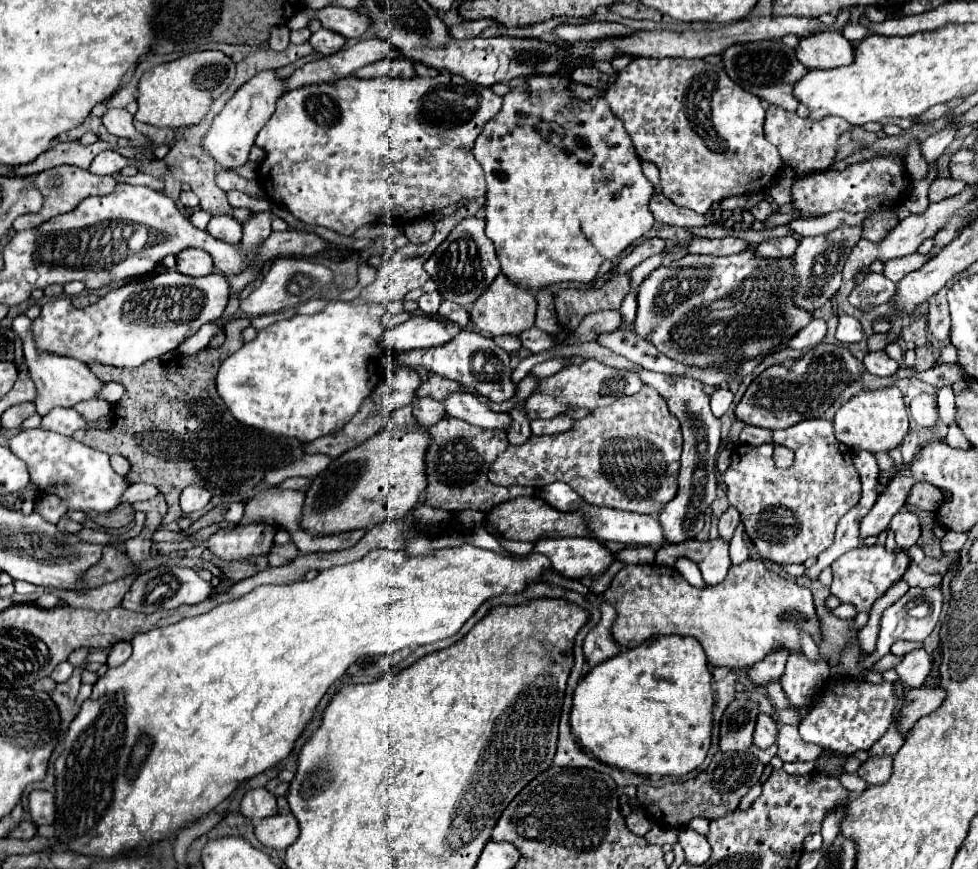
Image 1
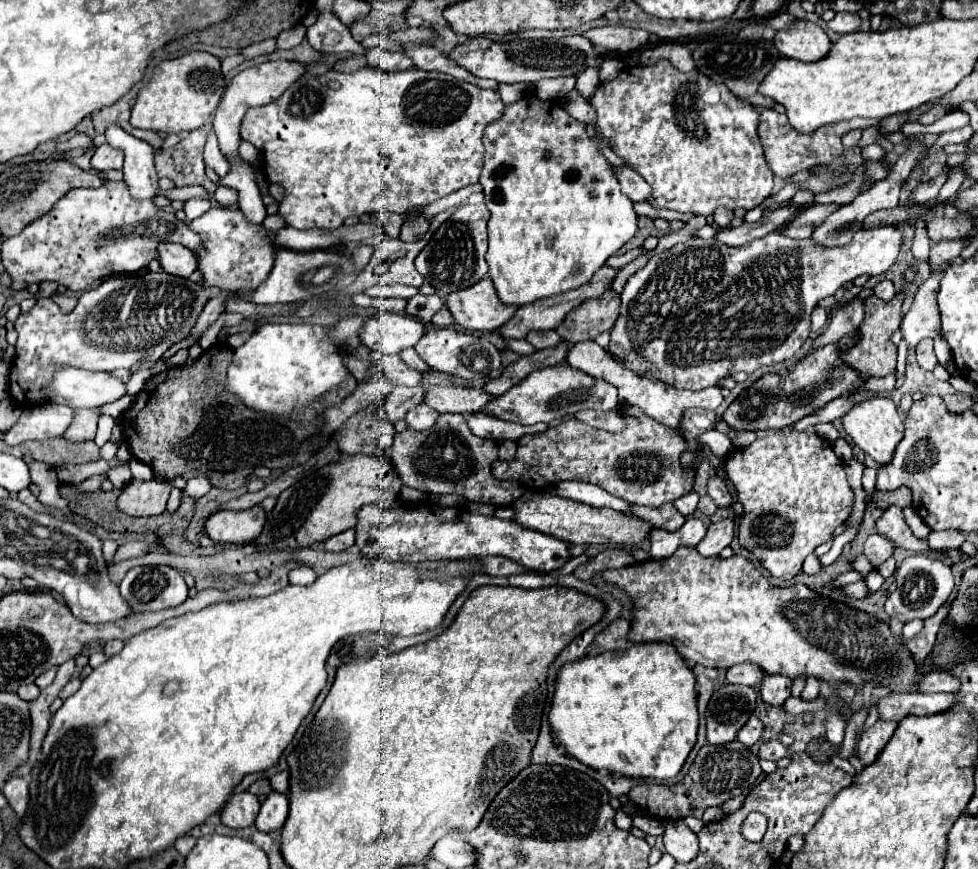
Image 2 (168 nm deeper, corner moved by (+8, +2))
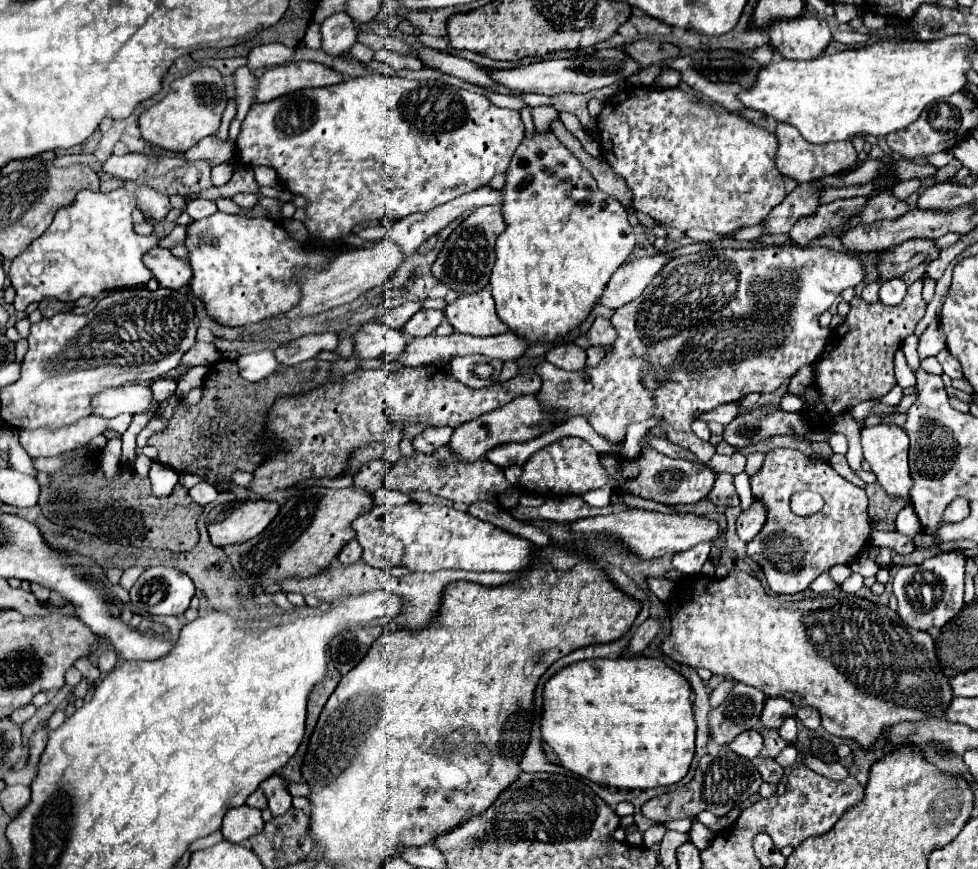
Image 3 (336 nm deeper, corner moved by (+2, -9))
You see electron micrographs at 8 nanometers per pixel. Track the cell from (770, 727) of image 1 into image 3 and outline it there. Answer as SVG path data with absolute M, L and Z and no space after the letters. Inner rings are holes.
M747 730L741 736L737 736L737 740L729 744L729 748L733 752L737 752L739 756L753 760L763 748L763 738L761 738L761 734L757 730Z

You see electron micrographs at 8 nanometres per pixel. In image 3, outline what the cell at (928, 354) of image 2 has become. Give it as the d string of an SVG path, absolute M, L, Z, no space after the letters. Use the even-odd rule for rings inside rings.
M933 322L927 326L927 330L921 334L919 340L919 356L921 358L929 358L929 356L937 356L939 350L945 348L945 334L939 326L939 322Z

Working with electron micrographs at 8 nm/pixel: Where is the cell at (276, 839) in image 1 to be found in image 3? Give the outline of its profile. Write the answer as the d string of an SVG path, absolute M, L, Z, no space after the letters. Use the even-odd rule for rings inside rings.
M271 776L267 778L261 788L269 800L269 810L273 816L281 816L283 812L287 812L291 808L291 794L285 790L285 780L279 776Z

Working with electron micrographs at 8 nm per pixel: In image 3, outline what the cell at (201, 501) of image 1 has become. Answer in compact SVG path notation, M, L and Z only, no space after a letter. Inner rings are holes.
M199 482L197 486L193 486L193 488L189 490L189 496L191 496L191 498L197 502L197 504L201 504L201 506L207 506L209 502L217 500L219 492L217 492L217 488L215 488L215 486Z

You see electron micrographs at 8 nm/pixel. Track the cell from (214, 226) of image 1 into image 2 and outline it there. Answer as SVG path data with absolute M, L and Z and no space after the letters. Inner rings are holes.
M211 207L205 215L187 221L187 227L201 237L203 247L195 253L197 269L203 275L203 285L219 287L227 293L241 293L253 291L265 277L269 277L275 261L277 245L273 241L275 233L267 235L263 225L249 225L245 215L239 209L225 209L225 207Z

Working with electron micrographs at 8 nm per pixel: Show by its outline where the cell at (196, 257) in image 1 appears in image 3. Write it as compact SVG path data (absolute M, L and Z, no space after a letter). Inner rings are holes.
M155 248L143 256L143 262L147 268L151 268L153 278L163 286L171 290L179 290L189 284L193 272L189 262L173 256L167 248Z

